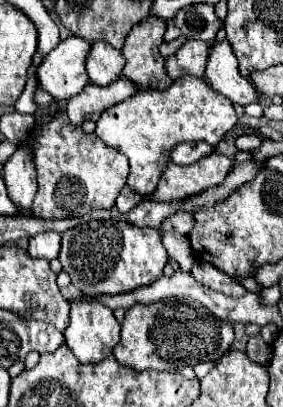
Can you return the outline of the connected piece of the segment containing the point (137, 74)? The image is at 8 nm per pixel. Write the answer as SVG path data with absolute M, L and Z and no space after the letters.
M147 16L141 20L141 24L135 24L121 50L125 56L121 76L135 82L135 86L141 90L163 90L171 84L171 78L165 72L165 60L159 54L159 44L163 42L165 28L165 20Z

